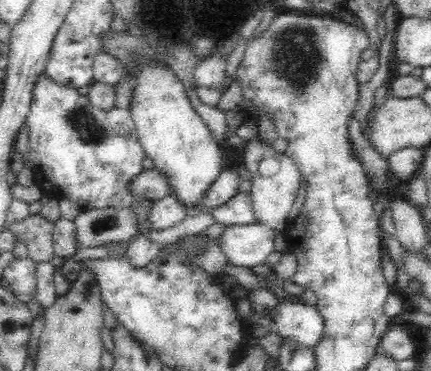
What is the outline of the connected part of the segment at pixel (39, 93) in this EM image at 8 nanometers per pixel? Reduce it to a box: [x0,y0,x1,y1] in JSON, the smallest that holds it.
[25,73,154,233]

